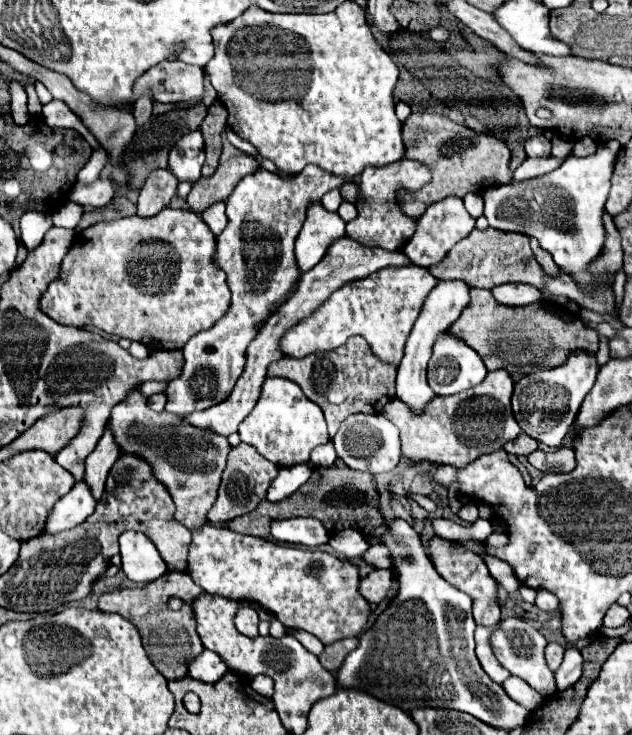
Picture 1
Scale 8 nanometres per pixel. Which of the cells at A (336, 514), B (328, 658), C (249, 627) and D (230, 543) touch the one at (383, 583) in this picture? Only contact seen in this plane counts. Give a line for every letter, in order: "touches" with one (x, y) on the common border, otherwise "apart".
A: apart
B: apart
C: apart
D: touches (360, 593)

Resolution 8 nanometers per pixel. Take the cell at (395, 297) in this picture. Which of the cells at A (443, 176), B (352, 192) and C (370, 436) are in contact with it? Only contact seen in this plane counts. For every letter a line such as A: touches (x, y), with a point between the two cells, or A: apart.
A: apart
B: apart
C: apart

